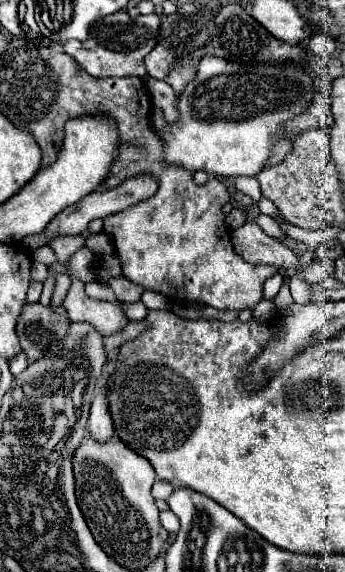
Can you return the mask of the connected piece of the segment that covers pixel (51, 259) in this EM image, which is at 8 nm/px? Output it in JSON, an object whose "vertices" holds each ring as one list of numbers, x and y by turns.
{"vertices":[[48,245,38,247,38,249,34,251,34,259,40,261,40,263,44,263,44,265,52,265,52,263,56,263,56,255,54,255,54,251,52,251]]}

